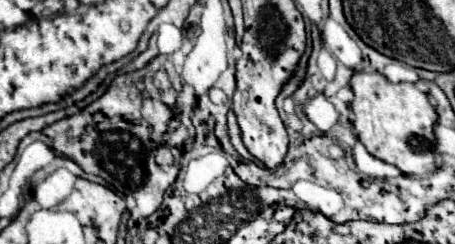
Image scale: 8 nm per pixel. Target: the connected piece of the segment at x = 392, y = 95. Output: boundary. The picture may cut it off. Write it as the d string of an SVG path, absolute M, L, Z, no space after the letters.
M356 72L350 86L354 90L354 100L350 104L354 112L354 128L366 150L376 158L394 164L408 176L424 176L432 172L436 166L434 124L438 114L428 102L428 96L420 92L416 84L392 84L380 72Z

